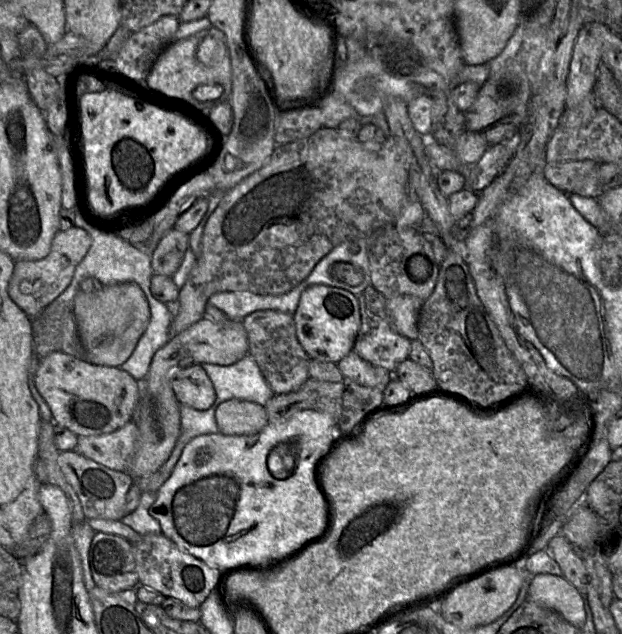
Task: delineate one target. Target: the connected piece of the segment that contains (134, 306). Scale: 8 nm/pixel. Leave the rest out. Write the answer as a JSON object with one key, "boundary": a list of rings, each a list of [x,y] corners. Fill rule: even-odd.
{"boundary":[[[135,282],[105,285],[90,292],[79,290],[73,301],[73,311],[85,348],[85,360],[95,365],[119,368],[133,353],[151,317],[147,297]]]}

